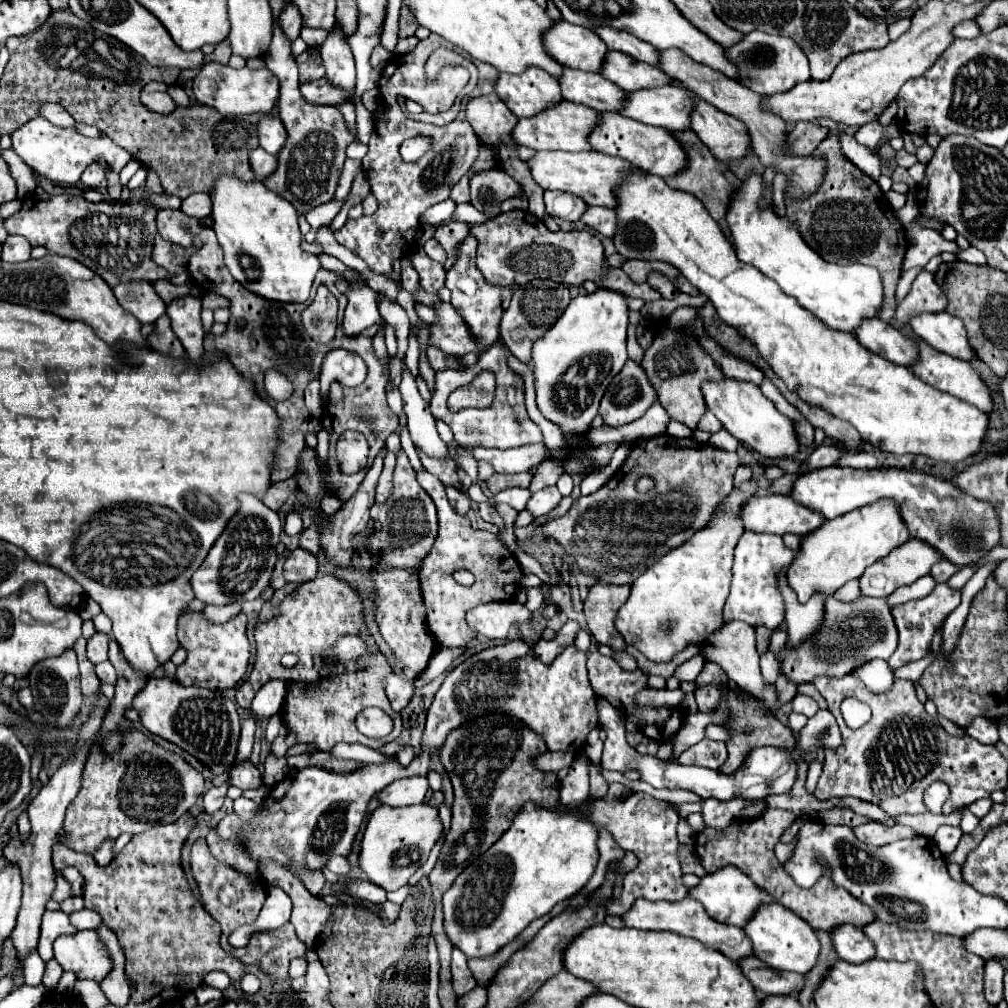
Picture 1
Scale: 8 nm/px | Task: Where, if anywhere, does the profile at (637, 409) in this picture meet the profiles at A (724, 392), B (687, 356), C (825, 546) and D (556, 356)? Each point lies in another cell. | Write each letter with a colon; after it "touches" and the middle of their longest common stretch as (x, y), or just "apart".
A: apart
B: touches (650, 380)
C: apart
D: touches (608, 385)

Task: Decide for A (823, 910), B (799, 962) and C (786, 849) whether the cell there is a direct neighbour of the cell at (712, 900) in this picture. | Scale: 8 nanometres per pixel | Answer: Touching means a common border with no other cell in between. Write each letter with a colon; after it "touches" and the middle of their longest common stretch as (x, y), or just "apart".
A: touches (744, 874)
B: touches (756, 909)
C: apart

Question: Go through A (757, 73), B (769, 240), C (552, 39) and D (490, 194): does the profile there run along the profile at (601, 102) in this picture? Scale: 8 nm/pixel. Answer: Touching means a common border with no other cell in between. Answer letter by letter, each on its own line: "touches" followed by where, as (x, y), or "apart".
A: apart
B: apart
C: touches (579, 69)
D: apart

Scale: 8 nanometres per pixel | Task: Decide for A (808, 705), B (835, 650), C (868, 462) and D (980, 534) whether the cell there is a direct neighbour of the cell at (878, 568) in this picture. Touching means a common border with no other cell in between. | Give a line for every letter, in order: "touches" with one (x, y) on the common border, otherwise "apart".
A: apart
B: touches (873, 597)
C: apart
D: touches (931, 545)

